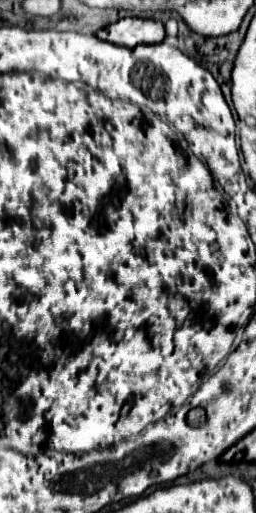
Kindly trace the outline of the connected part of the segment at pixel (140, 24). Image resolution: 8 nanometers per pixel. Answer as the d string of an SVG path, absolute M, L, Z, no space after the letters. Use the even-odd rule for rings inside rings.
M126 17L98 31L96 37L124 47L134 47L140 43L160 43L164 41L164 25L150 19Z

